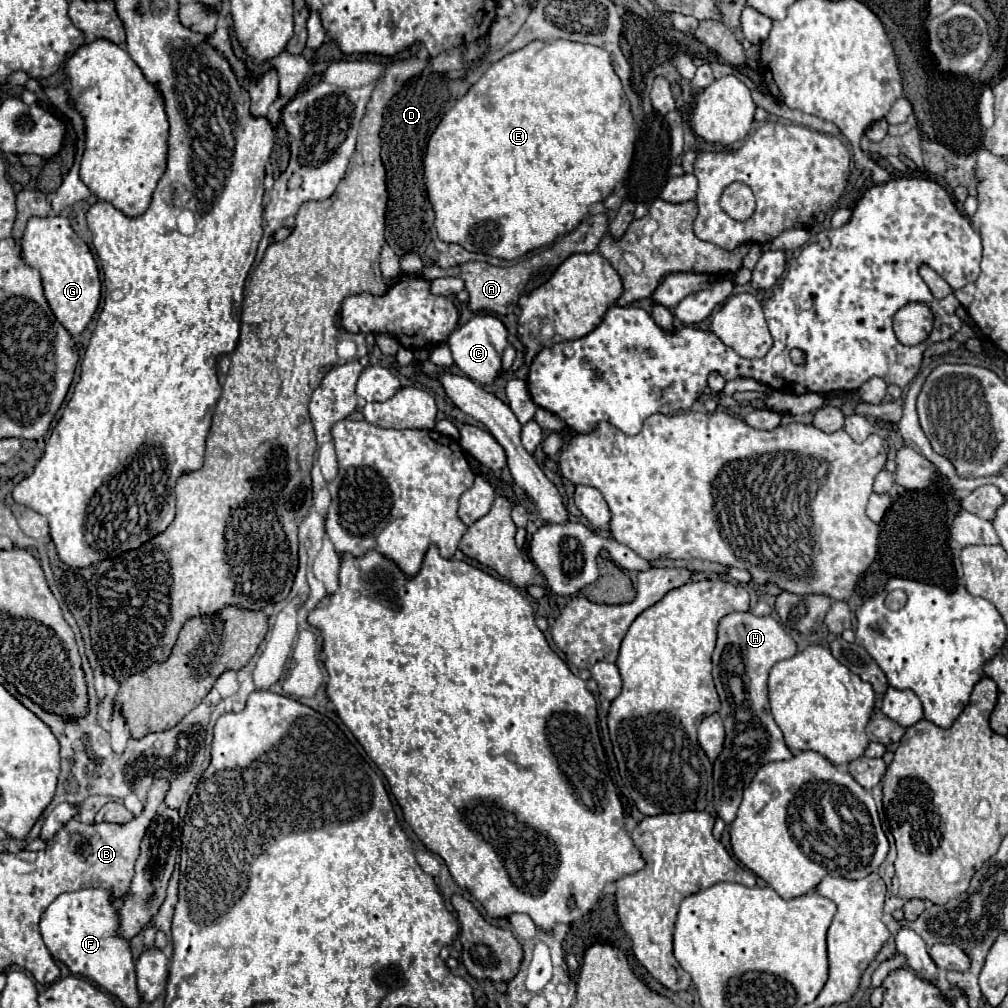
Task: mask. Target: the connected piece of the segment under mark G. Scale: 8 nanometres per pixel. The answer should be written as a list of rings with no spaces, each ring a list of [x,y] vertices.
[[[62,215],[32,217],[22,237],[22,259],[28,267],[34,267],[40,273],[44,297],[56,319],[66,327],[72,337],[80,335],[98,309],[102,285],[98,265],[88,245],[72,231],[70,221]]]

